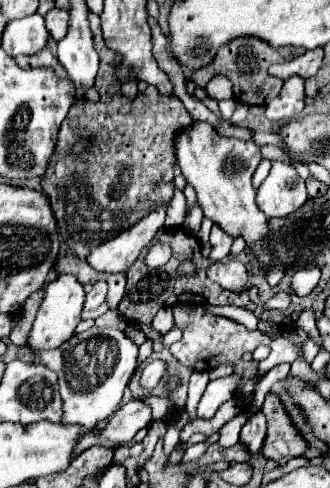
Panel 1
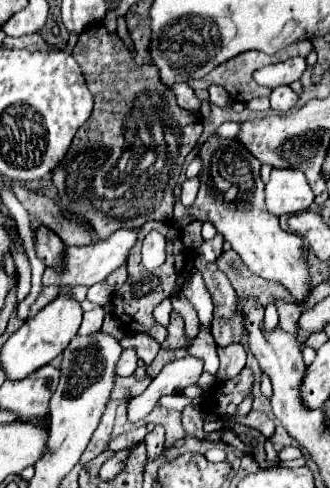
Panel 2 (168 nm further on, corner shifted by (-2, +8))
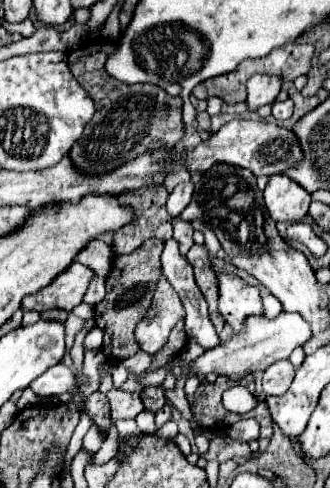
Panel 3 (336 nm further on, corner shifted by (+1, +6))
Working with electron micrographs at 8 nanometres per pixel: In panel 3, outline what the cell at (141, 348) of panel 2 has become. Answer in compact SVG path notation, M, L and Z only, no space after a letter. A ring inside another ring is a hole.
M93 424L83 439L82 448L88 452L96 453L104 441L105 435L100 432L98 426Z

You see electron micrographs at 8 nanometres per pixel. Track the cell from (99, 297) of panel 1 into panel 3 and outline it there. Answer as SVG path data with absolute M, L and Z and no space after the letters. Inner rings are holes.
M94 274L94 276L92 276L92 280L90 280L90 284L88 284L88 290L86 290L84 302L86 302L86 304L90 304L90 306L94 306L96 302L100 302L100 300L104 298L104 294L106 294L104 278L102 278L102 276L98 276L98 274Z

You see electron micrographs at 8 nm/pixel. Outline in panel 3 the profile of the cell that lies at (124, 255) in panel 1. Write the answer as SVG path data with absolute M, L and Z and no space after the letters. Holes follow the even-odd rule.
M72 262L68 270L64 270L54 282L46 288L42 288L34 296L26 296L22 302L22 312L34 310L42 314L44 310L60 308L66 312L72 312L84 298L86 288L92 278L92 270L80 262Z

